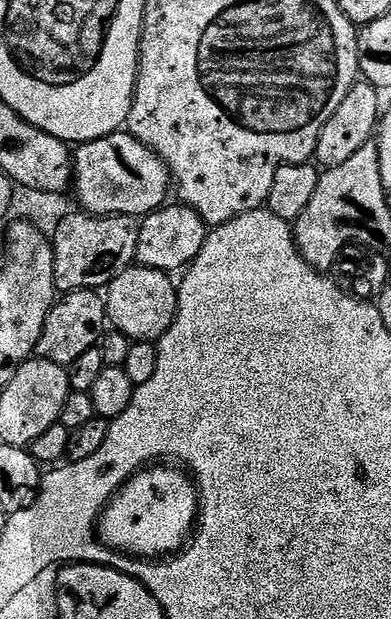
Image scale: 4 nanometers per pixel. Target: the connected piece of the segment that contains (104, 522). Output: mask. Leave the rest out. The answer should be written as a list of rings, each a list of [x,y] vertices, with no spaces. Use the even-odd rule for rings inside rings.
[[[160,463],[155,467],[145,467],[135,473],[115,497],[104,506],[98,522],[103,530],[103,541],[106,547],[118,553],[126,553],[129,557],[141,559],[163,559],[175,555],[188,544],[194,526],[198,520],[198,494],[196,482],[183,468],[169,467]]]

